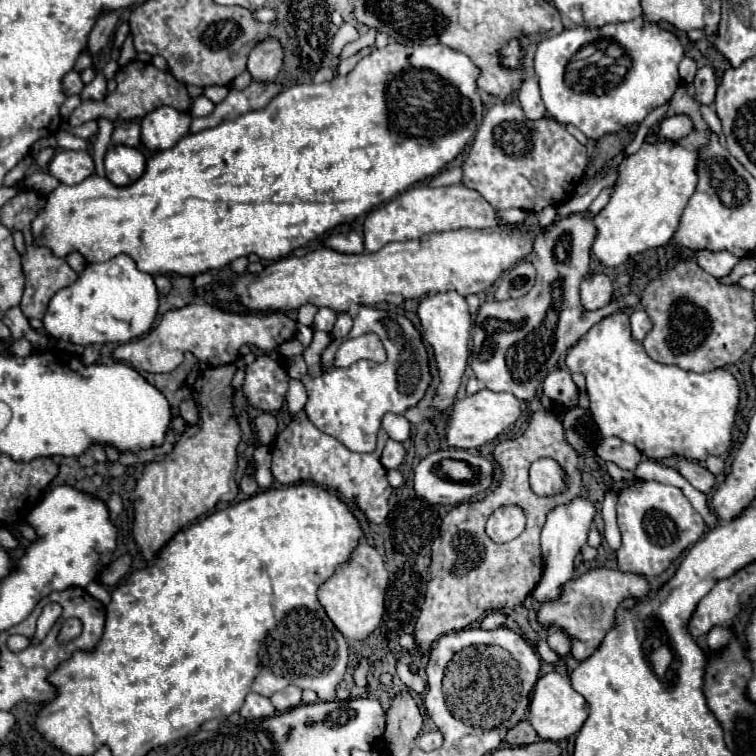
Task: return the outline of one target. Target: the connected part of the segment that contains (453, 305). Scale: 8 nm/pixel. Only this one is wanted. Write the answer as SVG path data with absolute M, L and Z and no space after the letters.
M455 291L423 297L419 303L417 315L419 315L421 325L423 325L423 337L433 347L433 355L435 355L435 363L437 363L437 375L439 375L439 385L437 385L431 407L437 413L445 413L455 403L457 391L463 383L463 373L465 373L467 357L469 357L471 315L467 311L465 297L461 297Z

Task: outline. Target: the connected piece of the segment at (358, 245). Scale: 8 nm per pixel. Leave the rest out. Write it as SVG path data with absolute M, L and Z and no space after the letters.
M355 230L346 234L330 234L325 237L323 244L339 253L363 253L363 237L357 235Z

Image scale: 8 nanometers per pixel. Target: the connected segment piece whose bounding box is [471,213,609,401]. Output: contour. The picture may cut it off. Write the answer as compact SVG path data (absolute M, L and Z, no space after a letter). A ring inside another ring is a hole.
M573 213L567 219L555 221L549 227L543 229L543 233L535 239L533 251L529 255L529 261L537 269L537 281L531 293L519 297L519 299L507 299L507 301L485 301L475 317L473 327L473 349L471 349L471 369L479 381L485 383L491 391L507 391L513 393L519 401L531 401L539 391L541 385L553 367L559 365L559 361L567 355L567 351L603 317L609 315L609 311L585 311L579 301L579 283L589 271L589 255L591 245L595 239L595 227L585 213ZM487 325L501 325L501 329L489 331Z

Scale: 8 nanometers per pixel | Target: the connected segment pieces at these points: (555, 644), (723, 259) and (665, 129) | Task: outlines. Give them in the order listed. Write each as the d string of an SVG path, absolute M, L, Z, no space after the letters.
M559 627L549 629L547 643L559 657L565 657L571 653L571 637L567 637L567 633L563 633L563 629L559 629Z
M697 251L697 255L693 257L695 263L699 263L699 267L703 271L707 271L709 275L713 277L727 277L729 271L739 263L739 259L735 255L731 255L729 251L719 251L719 253L713 253L713 251Z
M675 115L675 117L669 117L661 123L659 137L667 139L667 141L677 141L683 135L687 135L689 131L691 131L691 121L685 115Z

